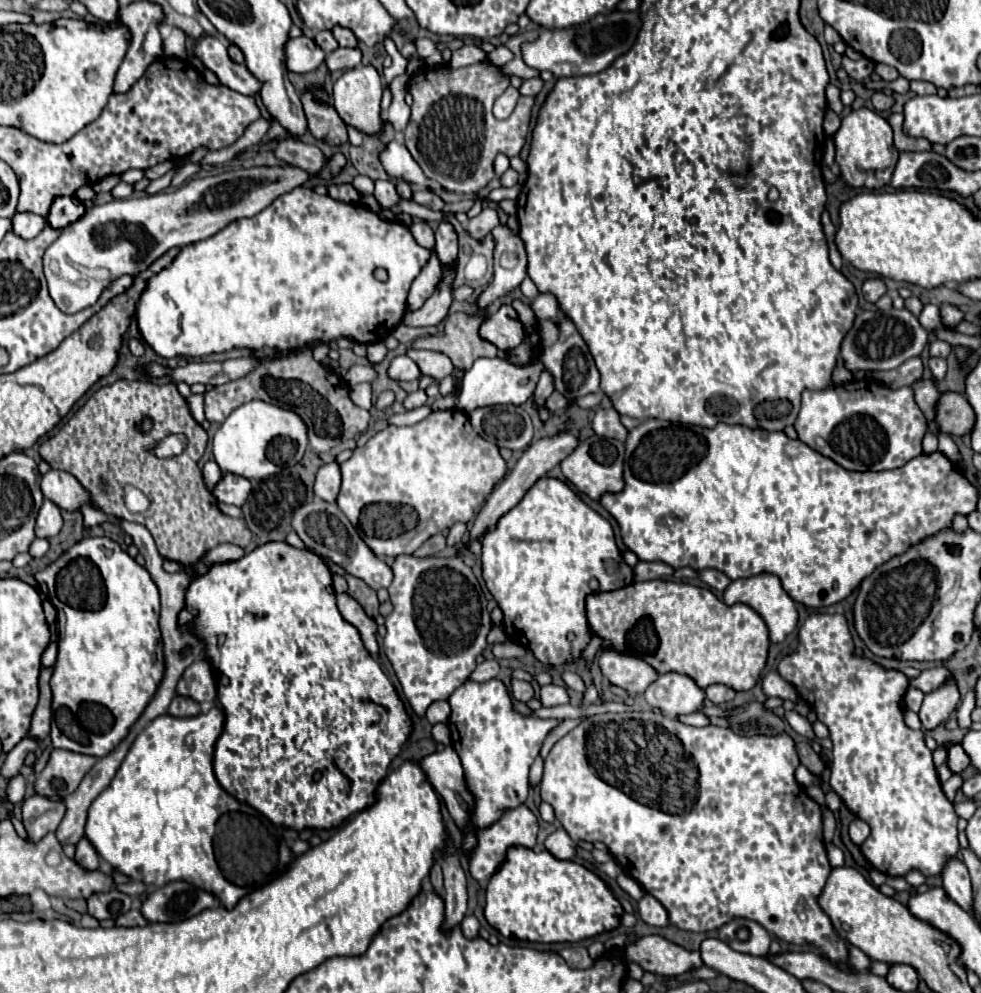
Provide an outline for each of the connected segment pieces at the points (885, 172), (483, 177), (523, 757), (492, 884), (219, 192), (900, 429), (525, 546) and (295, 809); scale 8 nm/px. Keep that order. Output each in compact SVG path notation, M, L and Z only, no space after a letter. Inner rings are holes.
M855 109L843 117L841 127L831 137L835 143L835 163L839 165L839 177L853 189L879 191L889 185L899 151L893 145L893 131L889 123L871 109Z
M477 63L463 69L443 67L443 71L421 69L409 83L413 95L411 119L405 129L405 147L419 163L425 177L437 181L443 189L477 195L495 177L493 161L497 153L519 155L529 131L529 113L533 97L519 97L509 119L499 121L491 109L497 97L505 93L509 79L491 63Z
M497 679L475 683L465 681L449 697L451 741L461 757L467 787L475 791L475 827L487 827L499 819L503 809L517 807L527 799L529 765L539 755L545 737L561 723L559 719L523 717L511 707L505 685Z
M513 847L507 863L487 885L485 919L503 937L535 943L577 943L617 929L621 915L621 903L599 875L575 861L559 861L549 851L535 853Z
M291 165L251 167L251 169L237 169L237 171L227 171L211 177L191 179L179 189L175 189L173 193L155 193L155 195L145 195L137 199L111 199L109 203L93 205L85 211L83 217L79 217L75 223L61 229L61 235L57 237L57 241L53 241L43 255L49 295L63 313L79 313L95 305L101 293L121 275L137 277L153 261L165 255L171 247L191 245L195 241L215 235L217 231L225 229L229 223L237 219L253 217L259 211L263 211L273 199L303 185L307 179L309 179L309 173Z
M859 379L819 391L805 389L801 411L795 421L799 439L849 471L897 469L915 455L921 455L921 439L927 431L927 419L915 403L911 387L895 391L875 385L875 381Z
M541 477L521 503L503 515L497 527L483 537L481 561L485 585L505 615L503 631L507 639L527 647L545 665L567 665L581 657L593 637L585 615L585 599L591 593L615 591L633 583L633 569L621 563L609 521L587 507L563 481L551 477ZM605 559L619 561L621 569L607 573Z
M265 543L253 549L249 555L243 555L239 561L231 561L225 565L215 565L203 577L195 577L187 589L187 603L181 611L181 623L193 621L195 633L207 643L207 659L213 669L227 677L225 685L219 685L219 705L225 713L225 727L221 737L215 743L215 759L213 769L221 787L233 795L235 799L251 805L259 813L263 813L271 823L301 831L305 829L333 829L345 823L355 813L365 811L377 799L377 789L385 779L389 765L401 751L401 745L407 741L411 733L411 717L405 711L405 705L395 691L389 677L383 673L381 665L369 655L363 647L359 631L351 627L339 613L335 605L333 593L333 575L327 563L313 553L311 549L295 549L289 543Z

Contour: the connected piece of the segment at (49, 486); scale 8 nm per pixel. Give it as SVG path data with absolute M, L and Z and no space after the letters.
M51 469L41 479L41 491L45 499L53 501L63 511L79 511L81 505L93 505L93 499L89 491L71 475L65 471Z

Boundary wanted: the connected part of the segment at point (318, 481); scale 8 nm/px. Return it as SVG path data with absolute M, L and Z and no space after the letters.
M333 461L333 463L323 465L323 467L317 471L313 491L315 491L315 495L321 497L323 501L333 503L333 501L337 499L339 485L341 485L341 473L339 473L339 465Z

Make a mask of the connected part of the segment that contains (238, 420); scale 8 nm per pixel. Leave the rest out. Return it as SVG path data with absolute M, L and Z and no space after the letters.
M251 401L235 409L221 423L213 437L213 455L221 471L231 471L245 479L267 479L273 473L279 473L283 467L299 463L307 445L307 425L295 411L263 401Z

